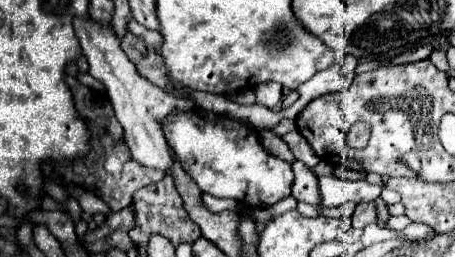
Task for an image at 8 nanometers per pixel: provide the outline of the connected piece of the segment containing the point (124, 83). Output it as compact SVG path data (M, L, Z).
M75 18L75 32L79 36L79 44L83 50L83 56L89 62L89 74L103 82L109 94L109 100L115 108L115 116L121 122L123 130L125 130L125 140L127 146L133 154L133 158L137 162L141 162L143 166L151 166L151 168L165 168L167 174L173 158L171 158L171 150L165 138L161 138L161 120L173 112L173 108L181 108L181 96L169 94L165 90L161 90L159 86L151 84L149 80L145 80L135 64L129 60L129 56L121 50L119 46L119 38L115 36L115 32L111 28L103 28L93 20L77 20Z

